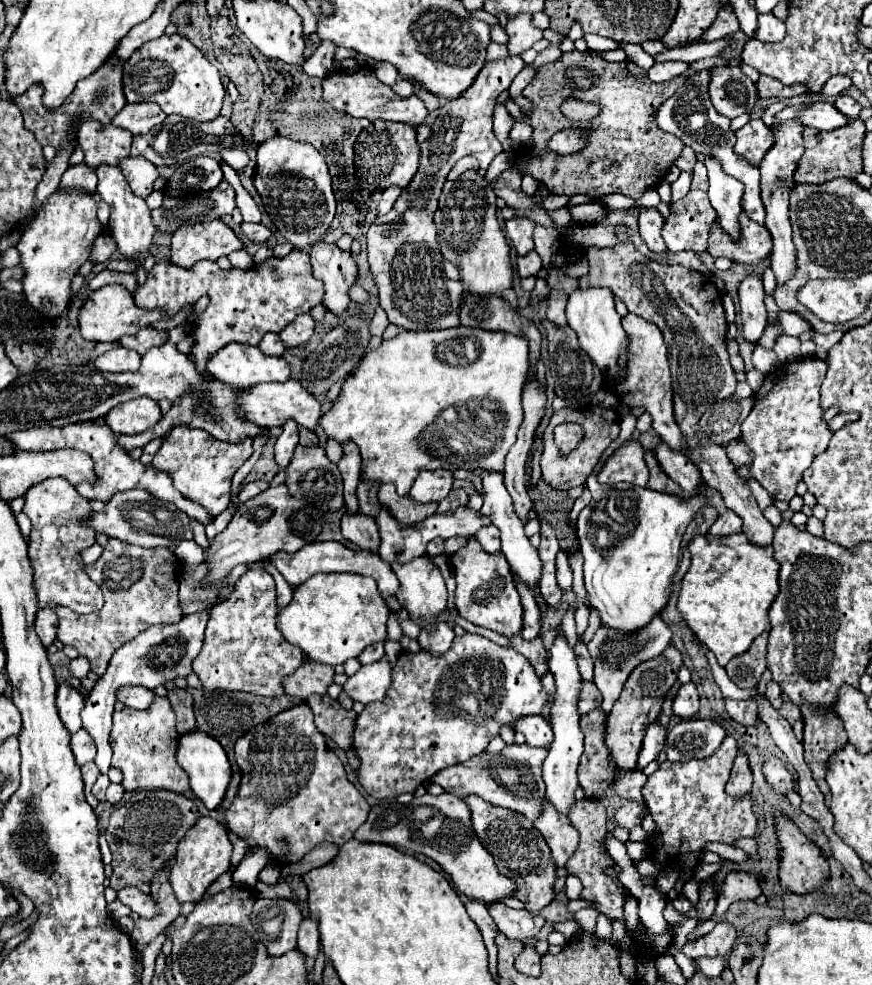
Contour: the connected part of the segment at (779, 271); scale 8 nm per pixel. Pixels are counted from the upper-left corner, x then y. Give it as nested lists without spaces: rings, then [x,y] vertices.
[[[786,121],[778,131],[774,131],[776,143],[774,147],[766,153],[766,157],[760,163],[760,189],[762,189],[762,203],[766,209],[766,219],[764,225],[772,233],[774,241],[774,251],[770,255],[772,261],[772,271],[776,275],[778,283],[786,283],[788,279],[794,277],[794,243],[792,243],[792,229],[790,229],[790,219],[788,219],[788,191],[792,187],[792,175],[798,167],[798,161],[804,153],[802,147],[802,127],[797,121]]]

